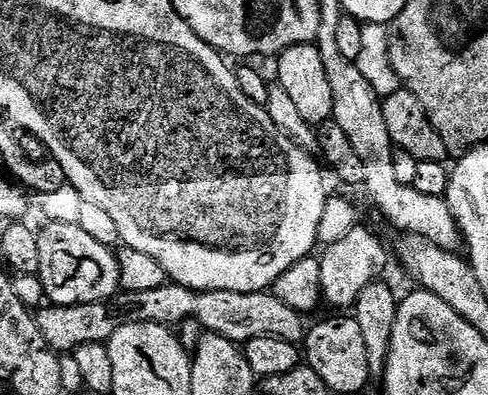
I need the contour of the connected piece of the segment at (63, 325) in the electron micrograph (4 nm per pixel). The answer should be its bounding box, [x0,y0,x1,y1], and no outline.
[35,281,305,353]

